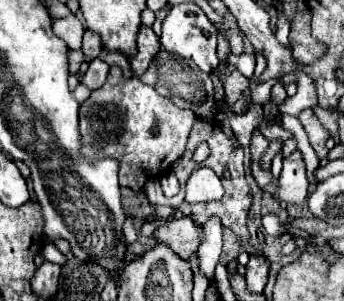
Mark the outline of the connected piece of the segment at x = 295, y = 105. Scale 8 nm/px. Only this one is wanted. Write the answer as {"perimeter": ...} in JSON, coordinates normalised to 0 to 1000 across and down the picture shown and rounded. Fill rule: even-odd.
{"perimeter":[[[872,219],[872,233],[866,233],[866,252],[872,252],[866,306],[843,329],[831,329],[826,346],[811,352],[817,375],[858,389],[863,389],[878,365],[890,365],[890,359],[924,352],[924,332],[919,332],[919,286],[907,279],[901,252],[890,252],[890,239],[884,239],[878,219]]]}

